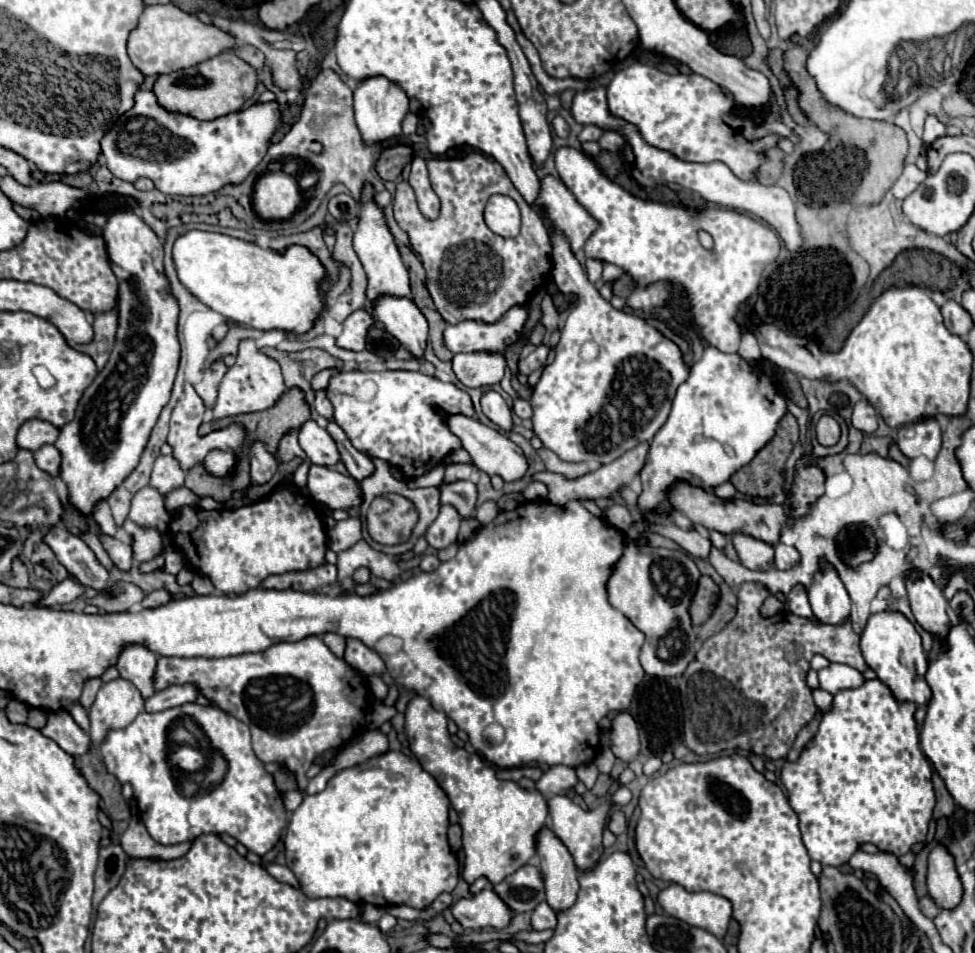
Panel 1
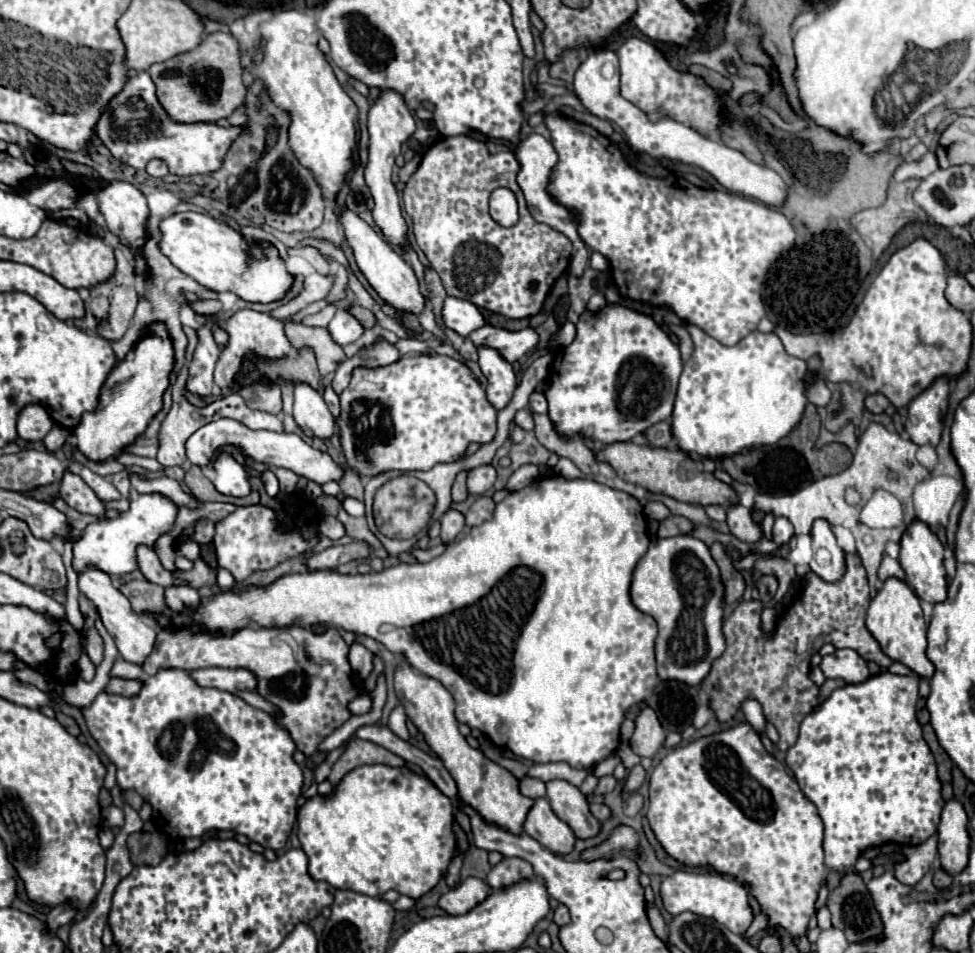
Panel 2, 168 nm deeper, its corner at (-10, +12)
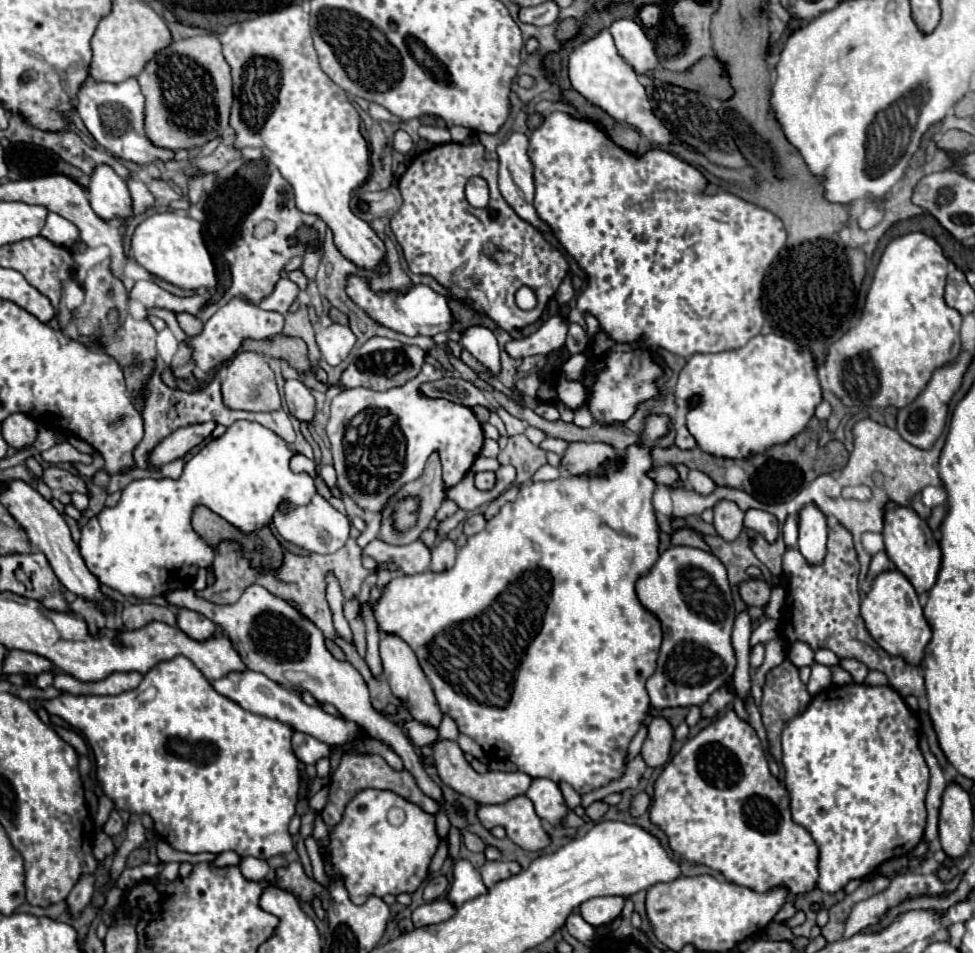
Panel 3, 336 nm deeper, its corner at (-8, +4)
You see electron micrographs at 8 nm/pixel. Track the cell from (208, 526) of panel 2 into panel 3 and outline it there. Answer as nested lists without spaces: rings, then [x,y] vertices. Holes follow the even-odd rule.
[[[237,420],[233,422],[223,436],[207,442],[199,452],[195,452],[183,466],[179,478],[141,478],[129,482],[121,500],[113,508],[103,508],[97,516],[89,518],[89,522],[81,528],[79,552],[91,570],[93,576],[101,580],[101,584],[121,592],[123,596],[135,596],[141,600],[149,600],[153,596],[163,596],[171,590],[189,588],[195,580],[199,568],[211,566],[213,550],[195,534],[191,528],[193,508],[205,506],[211,512],[219,514],[231,526],[241,530],[243,534],[253,534],[261,528],[269,528],[273,524],[273,514],[279,512],[281,504],[287,502],[289,508],[305,506],[315,496],[313,478],[305,472],[293,472],[289,468],[291,458],[297,450],[289,448],[289,444],[277,436],[273,430],[249,422]]]

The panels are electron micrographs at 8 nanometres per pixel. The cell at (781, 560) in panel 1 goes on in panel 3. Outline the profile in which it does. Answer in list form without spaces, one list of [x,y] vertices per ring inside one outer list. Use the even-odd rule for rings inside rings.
[[[749,508],[745,512],[743,524],[745,524],[745,528],[751,528],[751,530],[763,534],[767,542],[775,542],[775,538],[779,536],[779,520],[765,510]]]

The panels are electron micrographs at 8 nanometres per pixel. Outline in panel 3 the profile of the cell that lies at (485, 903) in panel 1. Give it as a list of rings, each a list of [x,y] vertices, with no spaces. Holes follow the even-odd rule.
[[[435,900],[415,908],[411,914],[411,920],[415,928],[421,928],[421,926],[445,922],[447,918],[451,918],[451,914],[455,914],[455,906],[451,906],[447,900]]]

